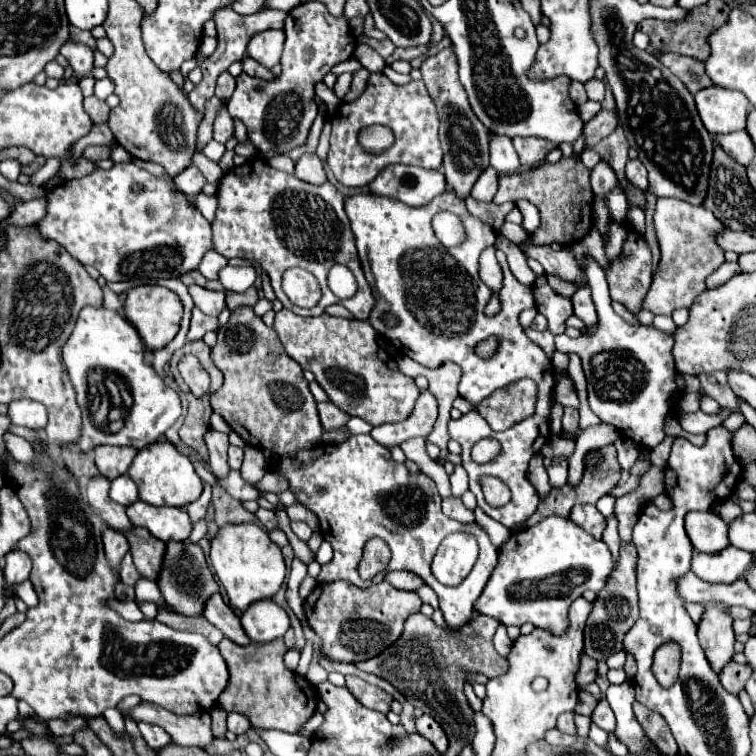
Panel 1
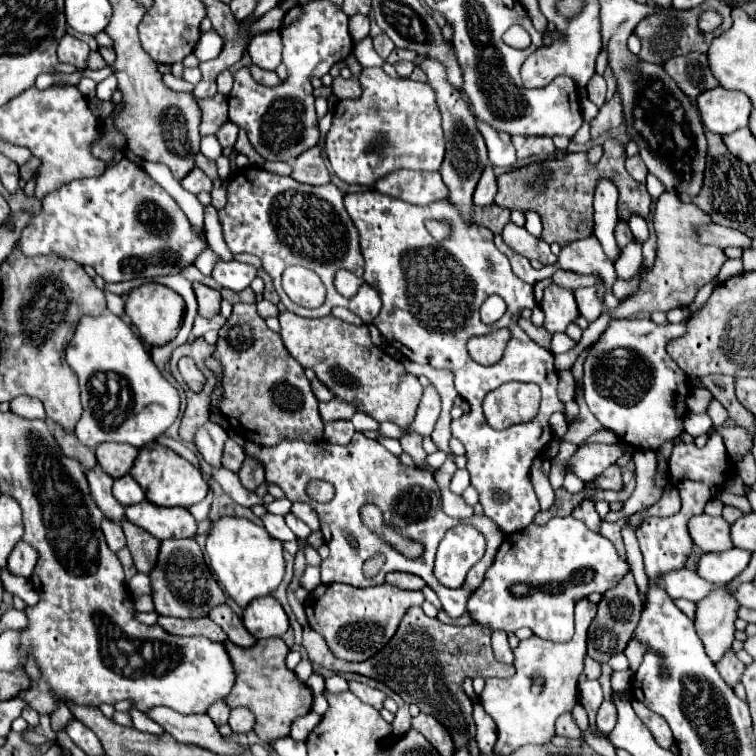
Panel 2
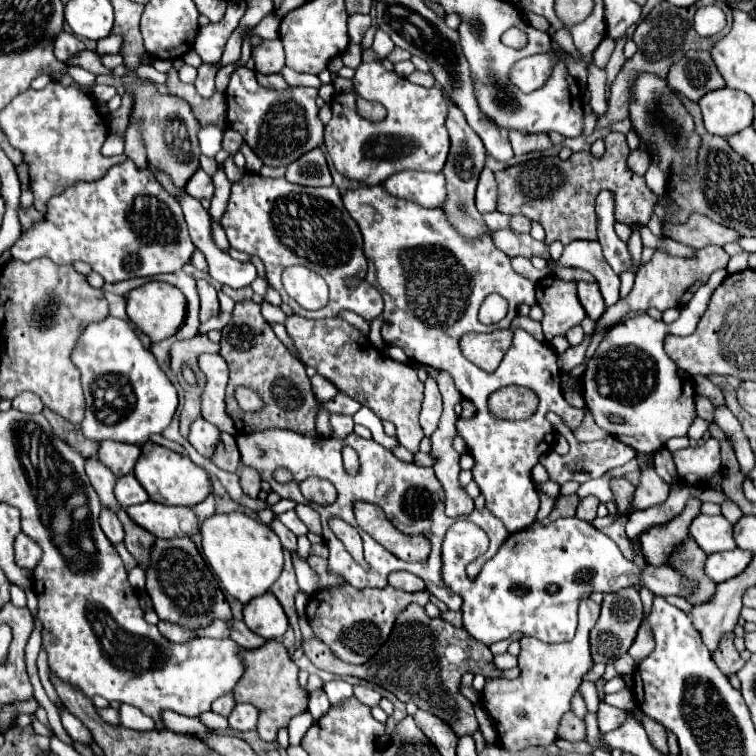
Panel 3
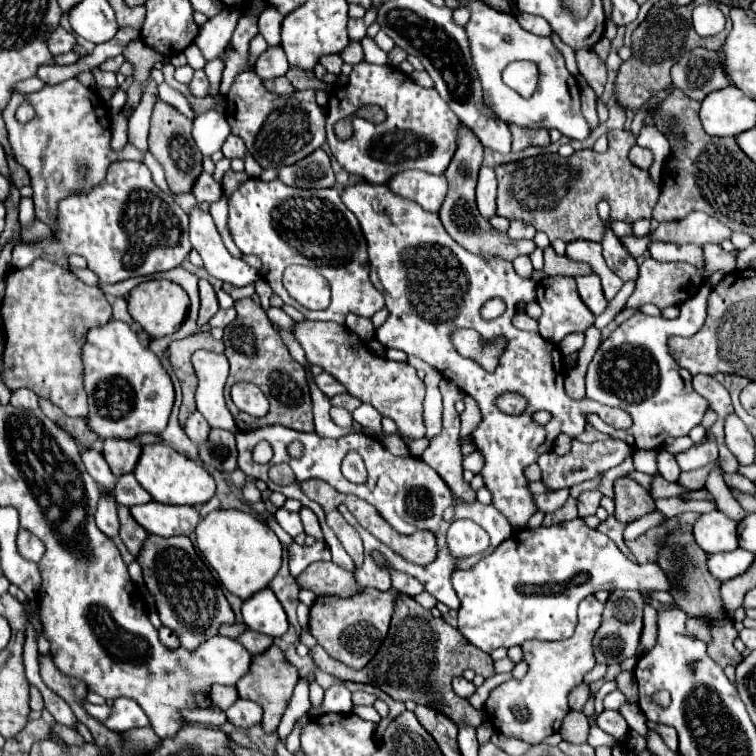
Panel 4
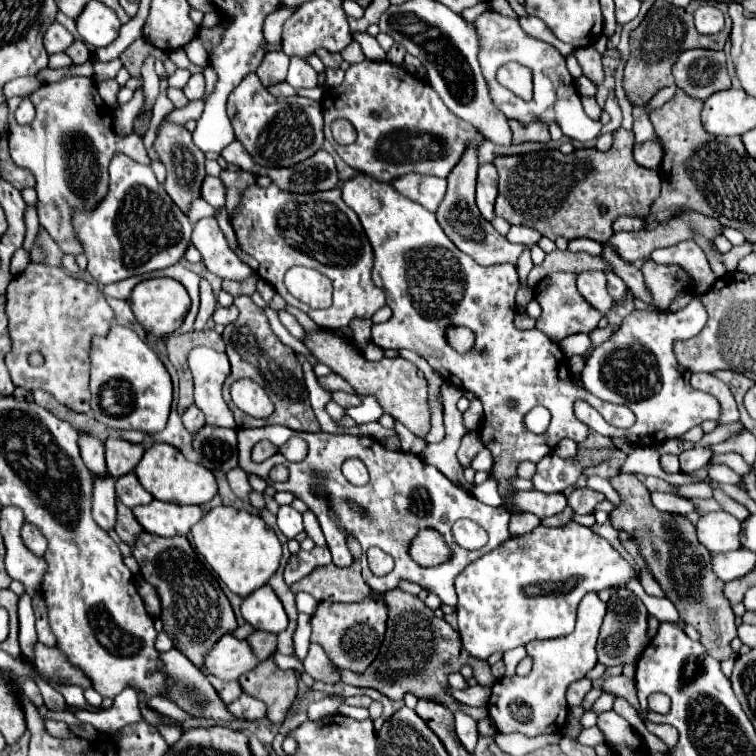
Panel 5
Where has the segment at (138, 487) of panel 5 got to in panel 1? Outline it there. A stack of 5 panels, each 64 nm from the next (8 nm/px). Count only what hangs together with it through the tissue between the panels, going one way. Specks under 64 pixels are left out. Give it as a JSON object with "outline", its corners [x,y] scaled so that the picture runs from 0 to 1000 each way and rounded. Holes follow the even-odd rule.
{"outline":[[[169,627],[153,632],[146,638],[146,659],[161,669],[172,669],[183,661],[183,646],[175,638],[175,632]]]}

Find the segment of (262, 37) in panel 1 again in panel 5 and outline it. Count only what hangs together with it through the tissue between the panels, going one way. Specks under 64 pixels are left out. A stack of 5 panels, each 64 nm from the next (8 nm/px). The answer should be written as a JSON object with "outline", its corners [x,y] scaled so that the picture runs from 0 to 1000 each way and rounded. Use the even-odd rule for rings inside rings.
{"outline":[[[360,66],[360,69],[352,69],[352,74],[349,74],[347,85],[341,87],[339,98],[341,98],[341,103],[347,106],[349,114],[357,114],[357,111],[378,106],[381,85],[384,85],[384,77],[376,69]]]}

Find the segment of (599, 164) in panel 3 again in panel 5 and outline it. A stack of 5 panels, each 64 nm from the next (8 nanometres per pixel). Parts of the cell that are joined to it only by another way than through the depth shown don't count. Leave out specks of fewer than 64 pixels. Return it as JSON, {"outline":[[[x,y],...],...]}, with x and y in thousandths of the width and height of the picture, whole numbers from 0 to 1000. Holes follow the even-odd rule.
{"outline":[[[817,172],[812,175],[812,193],[804,201],[791,201],[788,196],[780,198],[759,198],[757,204],[746,206],[738,198],[717,198],[690,206],[661,206],[653,212],[653,220],[661,233],[661,254],[656,262],[656,286],[672,291],[675,296],[693,296],[712,304],[717,312],[735,317],[738,312],[749,317],[759,315],[780,315],[794,323],[804,317],[810,310],[810,294],[820,286],[849,288],[860,283],[860,272],[873,259],[873,233],[870,225],[849,222],[836,209],[839,193],[839,175],[836,172]],[[817,188],[817,193],[815,193]],[[794,270],[804,275],[802,283],[794,283]]]}

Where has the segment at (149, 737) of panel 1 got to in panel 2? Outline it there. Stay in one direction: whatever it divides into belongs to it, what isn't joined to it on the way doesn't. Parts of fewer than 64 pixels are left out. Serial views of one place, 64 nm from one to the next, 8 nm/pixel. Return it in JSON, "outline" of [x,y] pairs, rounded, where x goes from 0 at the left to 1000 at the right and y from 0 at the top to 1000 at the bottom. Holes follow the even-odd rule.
{"outline":[[[175,937],[172,944],[175,944],[175,955],[177,955],[177,963],[180,963],[180,966],[196,968],[196,971],[201,971],[201,974],[214,974],[217,966],[214,966],[204,952],[198,952],[196,947],[190,947],[190,942]]]}

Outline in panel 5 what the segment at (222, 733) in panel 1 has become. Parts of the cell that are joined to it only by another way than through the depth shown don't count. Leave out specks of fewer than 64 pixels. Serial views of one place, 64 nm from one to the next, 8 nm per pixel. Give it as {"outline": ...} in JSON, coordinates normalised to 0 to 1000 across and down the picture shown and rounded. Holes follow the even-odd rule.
{"outline":[[[275,894],[275,899],[278,899],[278,905],[286,910],[291,926],[294,926],[299,934],[307,931],[307,929],[320,918],[320,910],[317,910],[315,902],[294,902],[294,899],[286,899],[283,894]]]}

